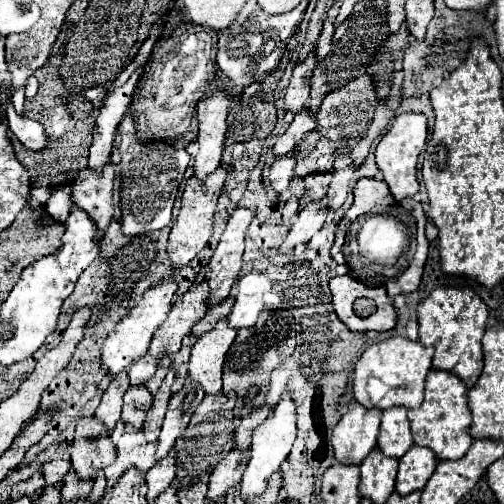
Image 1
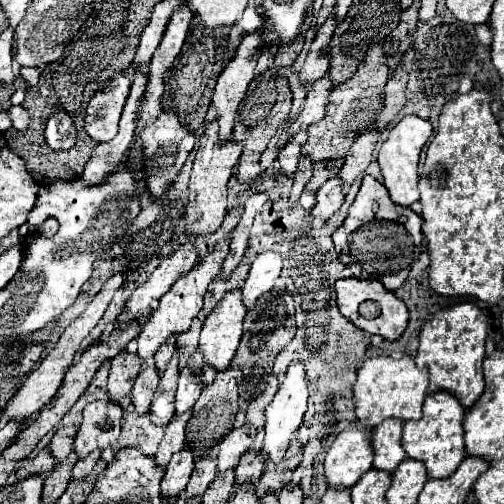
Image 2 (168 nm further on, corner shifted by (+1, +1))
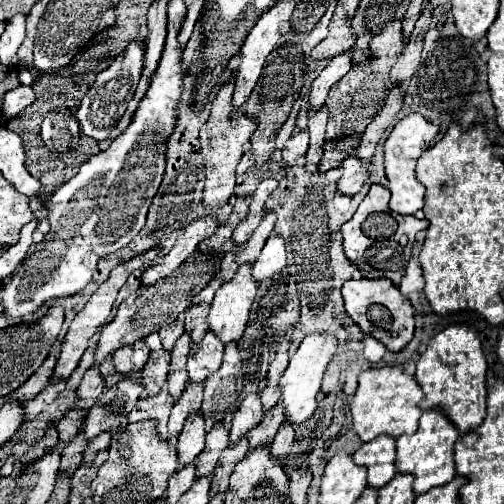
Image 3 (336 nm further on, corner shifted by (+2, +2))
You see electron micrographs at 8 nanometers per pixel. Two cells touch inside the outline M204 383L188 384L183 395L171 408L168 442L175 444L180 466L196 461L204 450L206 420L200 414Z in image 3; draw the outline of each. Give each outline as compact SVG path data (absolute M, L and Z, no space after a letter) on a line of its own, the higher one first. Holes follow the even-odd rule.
M204 383L186 385L181 399L174 403L171 408L168 422L168 442L175 442L187 418L192 414L198 414L203 394Z
M200 412L187 418L174 442L180 466L196 461L204 450L206 433L206 420Z

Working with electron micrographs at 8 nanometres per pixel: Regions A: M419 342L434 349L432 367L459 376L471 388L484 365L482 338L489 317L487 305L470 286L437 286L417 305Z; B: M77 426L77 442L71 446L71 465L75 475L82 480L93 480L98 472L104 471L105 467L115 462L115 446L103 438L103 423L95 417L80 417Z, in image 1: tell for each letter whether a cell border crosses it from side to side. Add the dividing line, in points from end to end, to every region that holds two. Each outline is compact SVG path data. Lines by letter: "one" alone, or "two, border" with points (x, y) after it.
A: one
B: one

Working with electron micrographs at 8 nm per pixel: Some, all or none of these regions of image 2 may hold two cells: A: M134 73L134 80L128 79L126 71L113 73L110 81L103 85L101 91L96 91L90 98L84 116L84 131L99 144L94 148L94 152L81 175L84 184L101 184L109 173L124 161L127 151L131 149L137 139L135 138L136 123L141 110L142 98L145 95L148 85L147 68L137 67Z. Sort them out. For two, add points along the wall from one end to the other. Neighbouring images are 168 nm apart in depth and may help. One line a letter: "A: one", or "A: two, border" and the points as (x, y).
A: two, border (132, 81), (121, 110), (117, 132), (109, 140), (99, 143)

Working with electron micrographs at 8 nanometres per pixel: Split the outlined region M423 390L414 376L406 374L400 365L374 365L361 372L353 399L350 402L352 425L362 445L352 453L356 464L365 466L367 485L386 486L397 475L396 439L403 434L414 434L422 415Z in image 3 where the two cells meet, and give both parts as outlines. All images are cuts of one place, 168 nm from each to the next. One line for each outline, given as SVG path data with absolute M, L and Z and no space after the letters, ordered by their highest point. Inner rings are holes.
M374 365L361 372L353 399L350 402L352 425L362 443L380 434L397 439L403 434L414 434L422 415L423 390L414 376L406 374L400 365Z
M388 434L362 443L355 453L352 453L356 464L365 466L368 472L367 485L373 488L386 486L389 480L397 475L396 468L396 439Z

